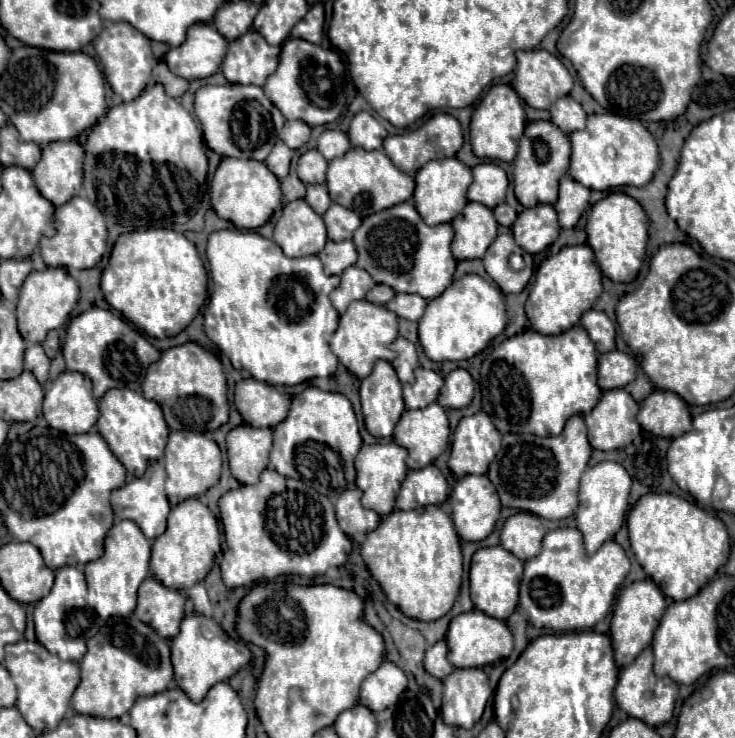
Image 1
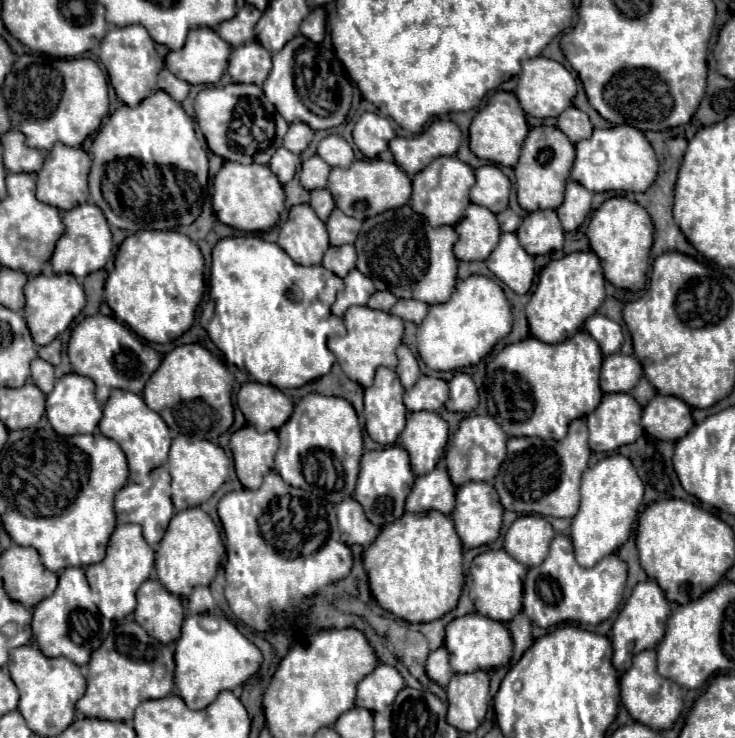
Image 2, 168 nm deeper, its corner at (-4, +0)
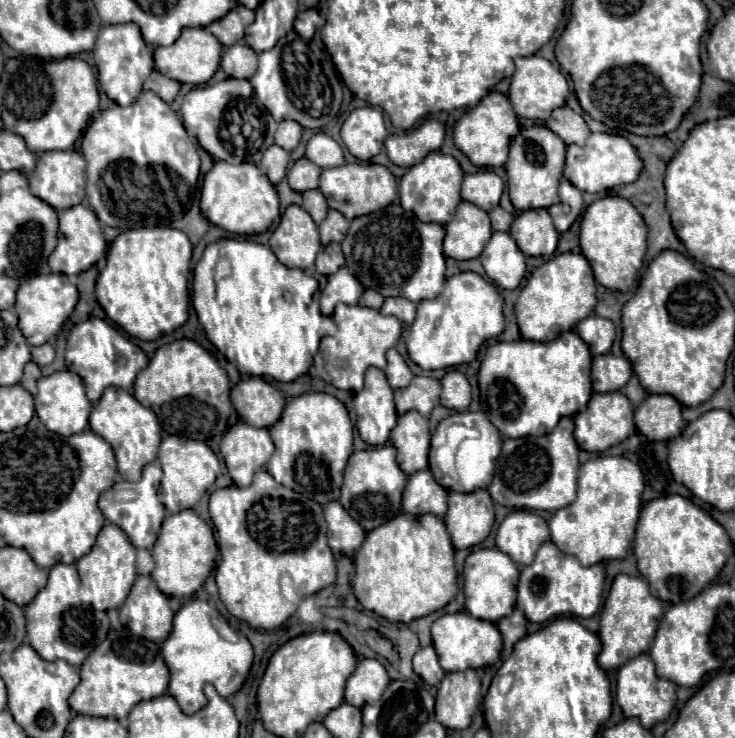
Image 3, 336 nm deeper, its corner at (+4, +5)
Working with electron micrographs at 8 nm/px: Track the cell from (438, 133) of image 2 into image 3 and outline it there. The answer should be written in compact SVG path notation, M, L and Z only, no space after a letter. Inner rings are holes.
M426 119L420 127L402 133L390 135L384 141L388 159L398 167L412 167L424 159L424 155L438 151L444 143L444 125L436 119Z

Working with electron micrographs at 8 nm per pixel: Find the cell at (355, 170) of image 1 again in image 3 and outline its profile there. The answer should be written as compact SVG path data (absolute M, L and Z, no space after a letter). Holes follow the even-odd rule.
M344 163L340 167L324 169L320 175L318 189L324 193L328 207L340 211L346 219L378 211L398 197L396 177L384 165L378 163Z

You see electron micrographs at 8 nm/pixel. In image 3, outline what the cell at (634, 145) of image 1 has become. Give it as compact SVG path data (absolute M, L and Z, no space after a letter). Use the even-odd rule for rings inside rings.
M590 133L586 145L568 145L566 149L566 167L564 177L576 185L580 191L598 193L602 189L614 189L620 185L634 183L642 171L644 163L636 151L636 147L622 135L608 133Z

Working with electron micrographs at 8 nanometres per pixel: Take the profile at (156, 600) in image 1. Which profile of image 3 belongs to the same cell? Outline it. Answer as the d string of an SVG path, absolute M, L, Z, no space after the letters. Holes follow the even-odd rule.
M138 575L128 599L120 607L120 621L134 635L162 643L172 631L174 611L168 597L156 587L150 575Z

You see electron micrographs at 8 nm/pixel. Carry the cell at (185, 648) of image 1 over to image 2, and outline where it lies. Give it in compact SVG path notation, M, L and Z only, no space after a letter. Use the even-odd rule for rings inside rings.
M210 613L186 616L174 648L175 694L190 710L204 710L220 690L234 690L254 676L262 664L260 650L223 616Z

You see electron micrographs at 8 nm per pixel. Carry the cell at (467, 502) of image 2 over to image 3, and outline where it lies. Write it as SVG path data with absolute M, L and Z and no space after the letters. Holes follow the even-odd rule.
M452 491L448 495L444 523L456 549L468 549L482 543L490 535L494 523L494 503L488 491L472 491L472 495Z

